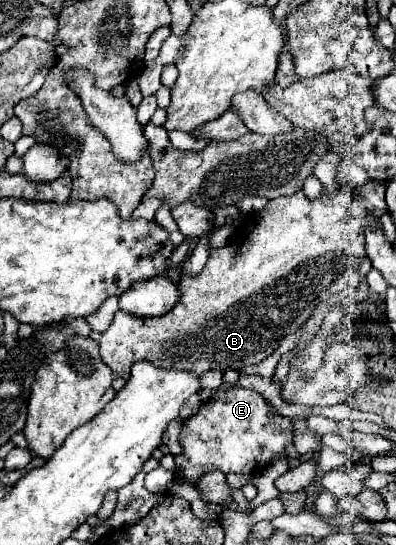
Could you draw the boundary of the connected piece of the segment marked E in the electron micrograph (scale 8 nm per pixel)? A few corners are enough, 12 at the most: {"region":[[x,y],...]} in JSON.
{"region":[[255,388],[203,402],[177,474],[251,474],[293,440]]}

